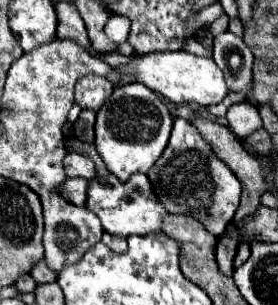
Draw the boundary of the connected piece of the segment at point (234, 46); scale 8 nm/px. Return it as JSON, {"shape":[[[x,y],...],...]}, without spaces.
{"shape":[[[229,30],[215,36],[213,40],[213,60],[225,72],[225,82],[231,92],[243,92],[251,100],[253,84],[253,54],[245,46],[243,38],[231,34]]]}

